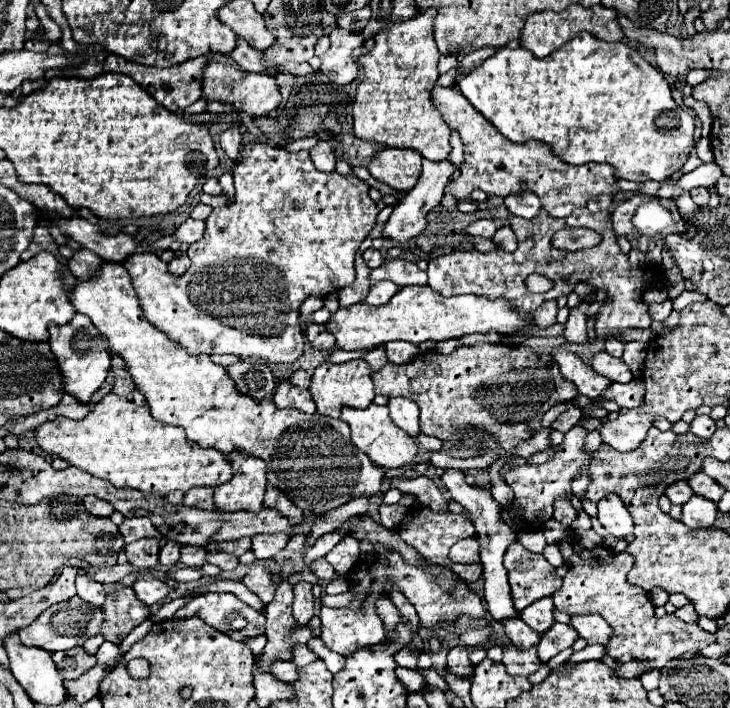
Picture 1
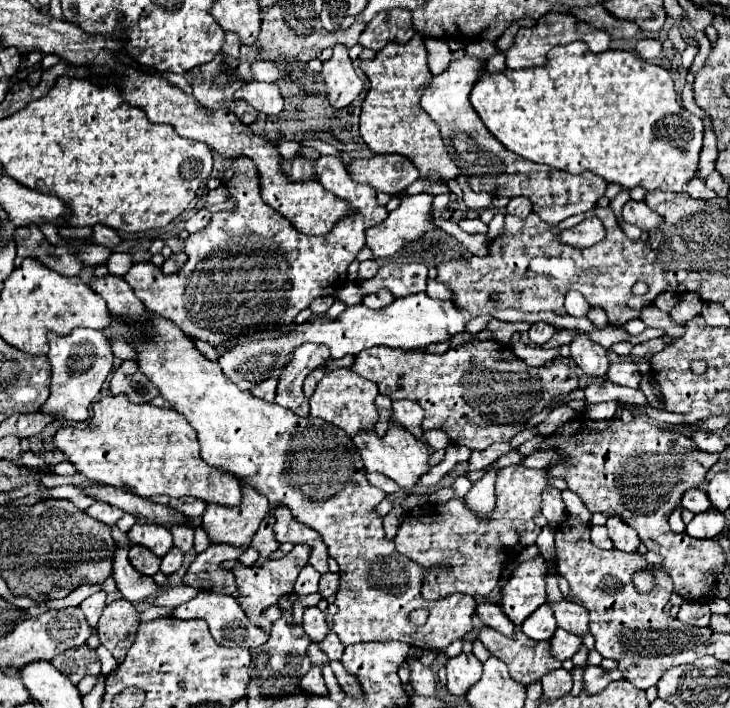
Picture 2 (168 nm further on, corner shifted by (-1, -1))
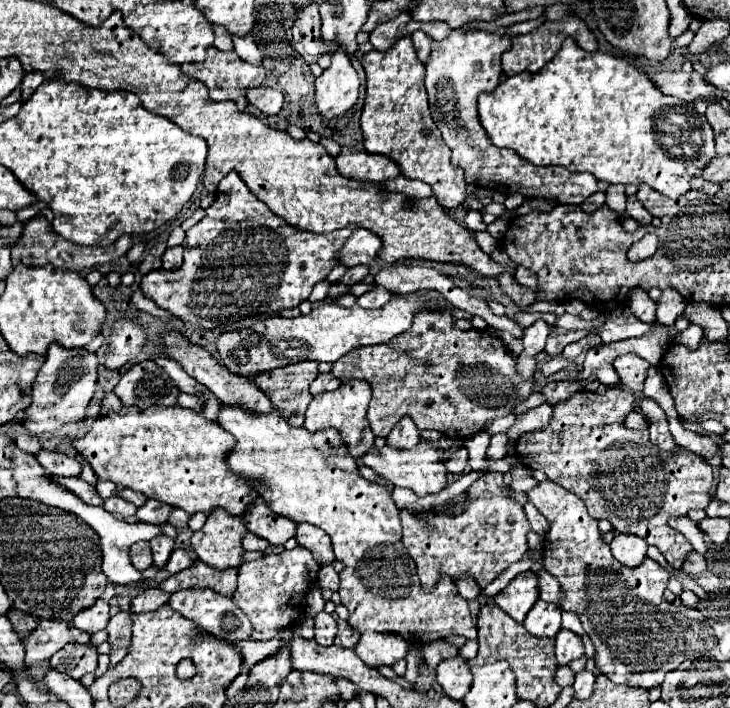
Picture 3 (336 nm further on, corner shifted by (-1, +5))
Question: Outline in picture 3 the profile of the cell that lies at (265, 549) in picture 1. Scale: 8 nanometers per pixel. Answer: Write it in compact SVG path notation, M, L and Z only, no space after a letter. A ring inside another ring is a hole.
M262 498L246 512L246 522L252 534L268 540L274 546L284 544L296 532L296 524L292 520L286 520L284 516L270 512Z

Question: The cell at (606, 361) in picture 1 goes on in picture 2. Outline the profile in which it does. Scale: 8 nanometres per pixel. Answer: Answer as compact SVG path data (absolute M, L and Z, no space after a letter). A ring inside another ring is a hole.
M612 362L608 368L608 380L618 386L638 388L640 370L634 362Z

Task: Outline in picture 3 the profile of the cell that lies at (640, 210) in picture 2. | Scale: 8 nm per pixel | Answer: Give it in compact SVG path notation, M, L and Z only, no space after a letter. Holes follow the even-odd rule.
M628 196L628 204L626 204L626 214L628 216L632 216L634 220L638 220L640 224L650 224L650 220L652 220L652 216L648 214L648 210L636 200L636 196Z

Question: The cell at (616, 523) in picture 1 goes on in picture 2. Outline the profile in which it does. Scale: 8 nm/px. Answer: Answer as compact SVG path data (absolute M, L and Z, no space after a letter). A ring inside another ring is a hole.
M608 518L608 534L610 534L610 540L614 544L616 550L622 550L622 552L636 552L638 546L640 546L640 538L638 534L634 534L634 528L626 526L620 518Z

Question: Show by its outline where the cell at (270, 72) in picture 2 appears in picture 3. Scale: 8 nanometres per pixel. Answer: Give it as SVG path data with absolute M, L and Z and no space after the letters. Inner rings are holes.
M234 36L234 52L250 64L262 64L262 54L252 36L242 36L242 38Z

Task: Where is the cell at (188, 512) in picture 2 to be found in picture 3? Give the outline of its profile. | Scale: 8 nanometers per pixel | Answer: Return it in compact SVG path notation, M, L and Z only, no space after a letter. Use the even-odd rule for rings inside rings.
M148 500L144 506L138 508L136 518L138 518L140 522L160 524L160 522L166 522L166 520L168 520L168 516L170 516L172 510L174 510L174 508L170 508L168 504L162 504L162 502L158 502L158 500Z

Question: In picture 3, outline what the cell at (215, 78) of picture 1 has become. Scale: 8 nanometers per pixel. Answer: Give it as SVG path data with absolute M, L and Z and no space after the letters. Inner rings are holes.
M258 86L258 88L246 88L246 98L252 106L256 106L260 112L266 116L278 114L282 108L282 94L274 88L268 86Z

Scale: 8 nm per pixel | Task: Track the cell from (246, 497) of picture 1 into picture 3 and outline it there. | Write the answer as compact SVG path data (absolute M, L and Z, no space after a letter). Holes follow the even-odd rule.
M214 508L202 530L194 532L190 542L198 558L212 568L238 568L242 564L242 538L246 532L244 514L230 516L222 508Z

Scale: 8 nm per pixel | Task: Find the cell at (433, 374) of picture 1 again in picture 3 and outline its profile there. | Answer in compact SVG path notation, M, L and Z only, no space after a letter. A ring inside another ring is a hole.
M420 312L416 318L414 318L414 324L408 332L404 332L402 336L396 336L394 340L390 340L388 344L378 344L378 346L370 346L370 348L356 348L354 352L348 352L346 356L342 356L342 360L336 360L334 366L332 366L332 372L334 376L340 380L340 382L346 382L346 380L354 380L354 378L360 378L360 380L368 380L372 384L372 402L368 406L368 422L370 422L370 428L376 436L388 436L390 430L394 428L394 424L404 416L404 414L410 414L416 422L416 426L420 430L424 428L432 428L432 430L438 430L442 436L446 438L470 438L470 434L474 436L476 432L482 432L486 430L486 424L494 418L500 418L500 416L508 416L512 414L514 406L522 400L526 400L532 392L534 392L534 378L532 380L522 380L522 376L518 376L518 370L516 370L516 358L508 352L508 348L504 346L504 342L486 332L486 330L458 330L452 326L452 316L448 312Z

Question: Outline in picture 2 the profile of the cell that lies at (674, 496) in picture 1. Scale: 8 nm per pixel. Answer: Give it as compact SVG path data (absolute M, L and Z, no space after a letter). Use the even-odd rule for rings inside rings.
M694 488L694 490L688 490L688 492L684 494L684 498L682 498L682 508L690 510L690 512L694 512L694 514L702 514L702 512L712 510L714 506L712 506L712 502L708 500L706 492Z

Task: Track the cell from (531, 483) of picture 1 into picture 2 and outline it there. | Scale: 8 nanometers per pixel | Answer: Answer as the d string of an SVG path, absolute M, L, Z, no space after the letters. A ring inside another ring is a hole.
M508 466L500 468L496 476L496 508L490 514L490 518L478 518L464 502L464 498L452 498L446 504L424 504L418 508L412 508L404 514L402 524L398 528L398 534L394 538L396 550L404 556L408 556L412 562L422 566L424 572L424 586L422 586L422 598L426 600L438 600L446 598L454 592L470 594L474 598L488 596L502 576L502 566L506 560L518 556L524 548L532 546L536 542L536 536L540 534L540 528L534 522L534 514L540 510L540 496L542 490L548 486L544 478L546 470L532 470L524 466ZM438 566L448 566L450 570L430 570ZM478 594L478 596L476 596Z

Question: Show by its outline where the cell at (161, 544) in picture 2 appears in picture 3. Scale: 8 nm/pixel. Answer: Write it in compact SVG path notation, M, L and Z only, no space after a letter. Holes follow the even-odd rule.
M156 536L154 540L150 540L150 548L154 554L154 566L164 566L174 550L174 540L168 536Z

